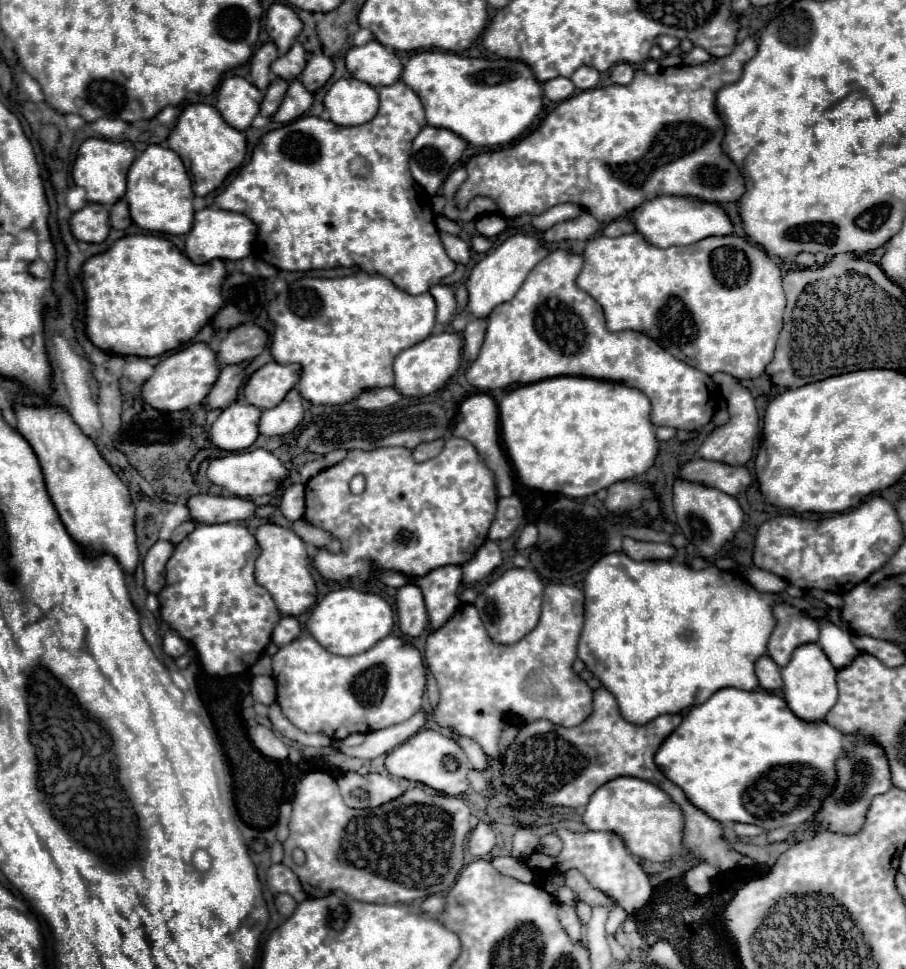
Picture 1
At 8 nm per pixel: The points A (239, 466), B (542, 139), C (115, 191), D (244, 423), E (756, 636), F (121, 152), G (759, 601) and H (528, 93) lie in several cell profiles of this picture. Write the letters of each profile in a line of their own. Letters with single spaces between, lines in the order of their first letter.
A
B
C F
D
E G
H

